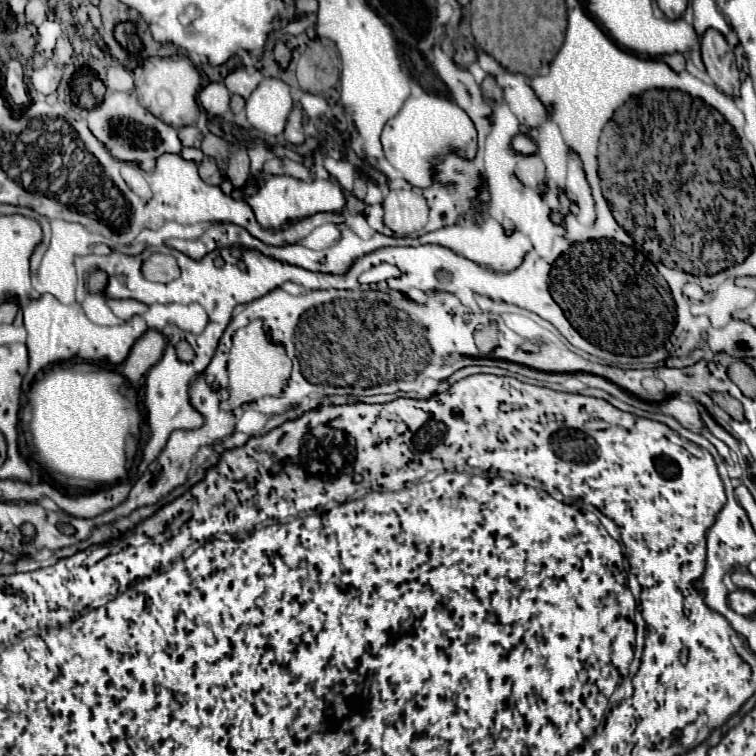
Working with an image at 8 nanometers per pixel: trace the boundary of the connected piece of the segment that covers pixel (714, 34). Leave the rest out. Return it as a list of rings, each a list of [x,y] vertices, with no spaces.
[[[708,29],[700,39],[702,45],[702,61],[712,83],[730,97],[738,97],[740,93],[740,71],[734,59],[732,49],[728,47],[722,33]]]

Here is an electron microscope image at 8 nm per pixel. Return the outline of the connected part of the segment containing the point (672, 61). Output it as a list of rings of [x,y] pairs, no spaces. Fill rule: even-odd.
[[[674,53],[674,55],[664,55],[662,57],[676,73],[680,73],[680,71],[684,71],[684,67],[686,67],[686,59],[684,59],[684,55],[682,53]]]

